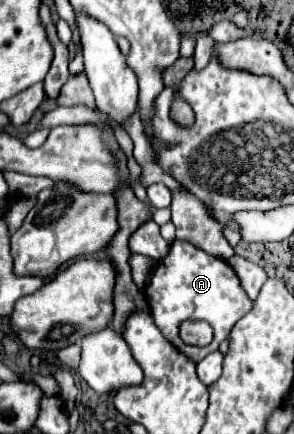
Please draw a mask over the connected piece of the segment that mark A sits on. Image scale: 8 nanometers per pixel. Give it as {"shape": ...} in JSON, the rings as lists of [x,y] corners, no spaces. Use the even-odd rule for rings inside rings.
{"shape":[[[178,239],[172,243],[170,255],[166,255],[156,265],[156,271],[152,275],[150,285],[146,287],[144,295],[150,305],[152,319],[154,319],[156,327],[162,331],[164,339],[172,347],[182,351],[182,355],[186,355],[194,363],[202,361],[208,353],[216,351],[218,345],[228,337],[228,333],[236,325],[236,321],[254,307],[254,301],[246,295],[238,275],[226,261],[222,261],[220,257],[208,255],[208,253],[200,251],[198,247],[194,247],[190,243],[182,243]],[[186,319],[208,321],[214,329],[212,343],[206,347],[194,347],[194,345],[182,343],[182,339],[178,337],[178,325]]]}

